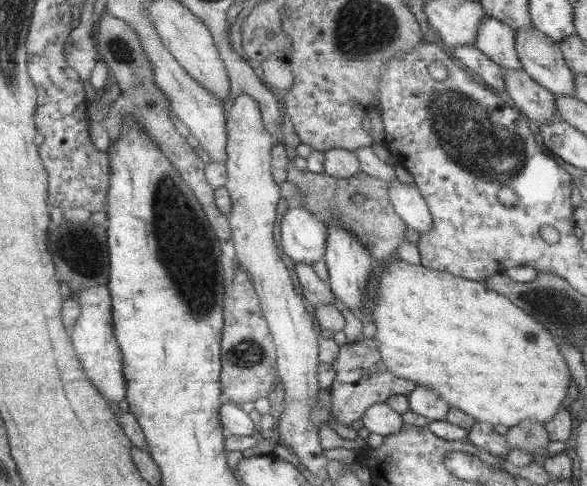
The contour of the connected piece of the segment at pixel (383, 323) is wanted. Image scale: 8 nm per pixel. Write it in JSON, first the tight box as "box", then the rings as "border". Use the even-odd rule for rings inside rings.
{"box":[370,256,571,427],"border":[[[396,256],[379,270],[376,298],[370,312],[375,328],[373,340],[383,365],[396,378],[432,390],[448,406],[469,414],[476,421],[511,427],[527,420],[543,424],[554,416],[566,395],[571,376],[561,348],[541,324],[505,296],[488,290],[482,280],[454,277],[444,271],[406,264]]]}

